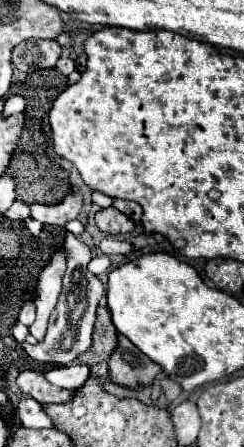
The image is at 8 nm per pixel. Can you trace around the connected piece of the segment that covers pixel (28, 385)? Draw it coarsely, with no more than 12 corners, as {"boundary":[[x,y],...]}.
{"boundary":[[26,370],[16,380],[22,394],[42,406],[64,402],[72,390],[54,388],[44,374]]}

